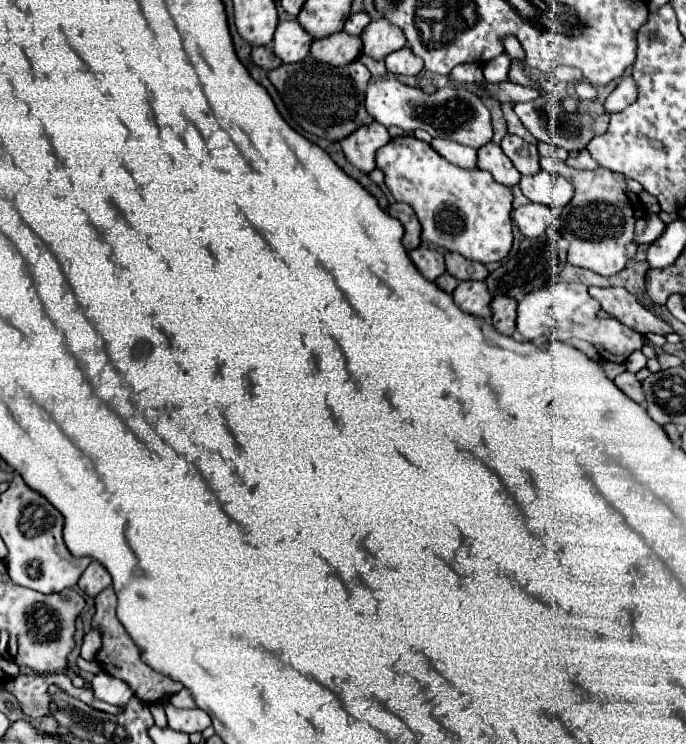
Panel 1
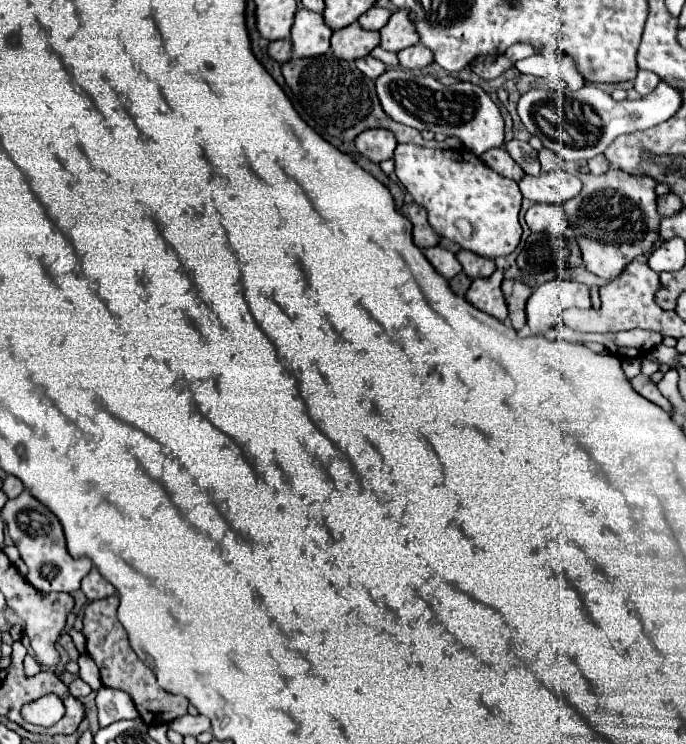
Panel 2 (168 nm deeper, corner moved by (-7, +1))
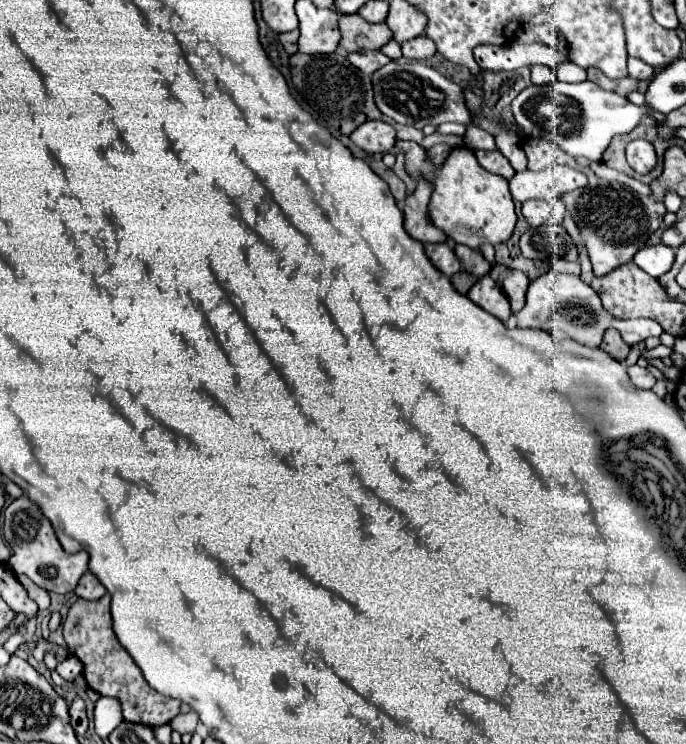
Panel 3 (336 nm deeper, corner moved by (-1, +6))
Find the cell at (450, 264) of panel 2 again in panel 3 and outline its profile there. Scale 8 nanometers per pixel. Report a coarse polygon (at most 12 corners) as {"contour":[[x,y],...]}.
{"contour":[[426,244],[426,256],[448,278],[462,268],[448,244]]}

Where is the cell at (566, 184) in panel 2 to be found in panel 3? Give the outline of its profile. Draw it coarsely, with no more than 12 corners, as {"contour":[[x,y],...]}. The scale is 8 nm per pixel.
{"contour":[[554,164],[518,172],[510,194],[518,202],[550,202],[584,188],[586,176]]}

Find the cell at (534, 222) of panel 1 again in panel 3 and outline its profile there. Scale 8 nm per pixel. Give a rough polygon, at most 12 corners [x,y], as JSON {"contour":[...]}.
{"contour":[[528,200],[522,214],[530,226],[550,220],[550,206],[544,200]]}

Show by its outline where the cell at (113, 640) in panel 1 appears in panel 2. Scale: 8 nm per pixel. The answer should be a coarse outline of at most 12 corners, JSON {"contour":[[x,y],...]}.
{"contour":[[118,595],[84,611],[88,655],[106,687],[126,691],[146,725],[188,699],[156,683],[116,617]]}

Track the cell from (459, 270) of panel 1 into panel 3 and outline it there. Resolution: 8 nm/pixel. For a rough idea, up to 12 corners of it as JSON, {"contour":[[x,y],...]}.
{"contour":[[456,244],[464,270],[486,276],[492,268],[478,250]]}

